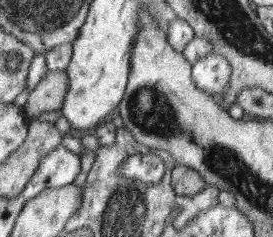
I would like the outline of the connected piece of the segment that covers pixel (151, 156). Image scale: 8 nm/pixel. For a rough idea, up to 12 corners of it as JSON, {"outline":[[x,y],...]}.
{"outline":[[156,151],[130,156],[122,171],[147,186],[160,182],[164,162]]}

